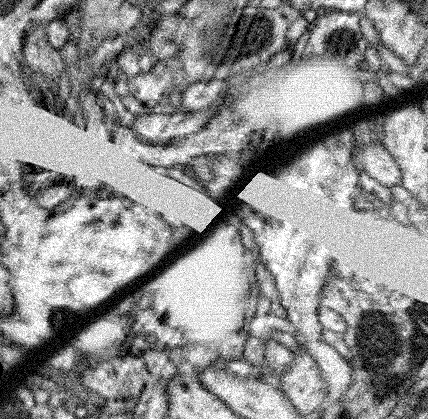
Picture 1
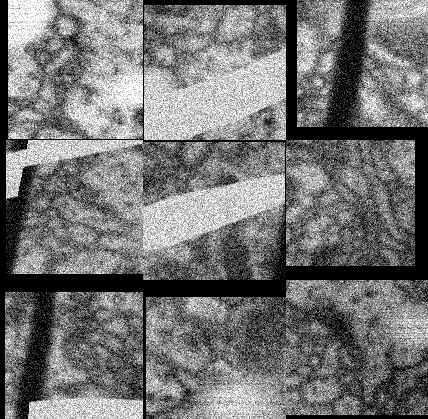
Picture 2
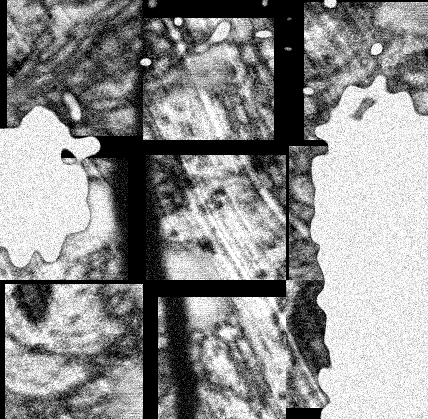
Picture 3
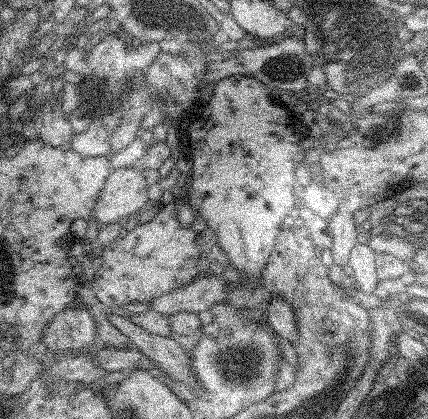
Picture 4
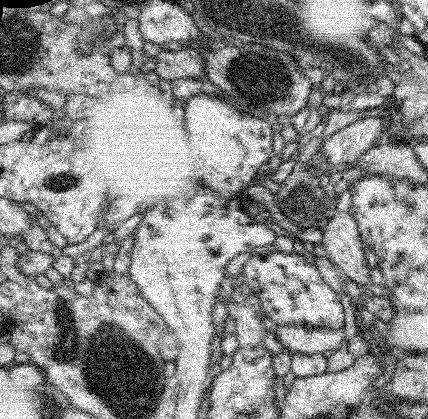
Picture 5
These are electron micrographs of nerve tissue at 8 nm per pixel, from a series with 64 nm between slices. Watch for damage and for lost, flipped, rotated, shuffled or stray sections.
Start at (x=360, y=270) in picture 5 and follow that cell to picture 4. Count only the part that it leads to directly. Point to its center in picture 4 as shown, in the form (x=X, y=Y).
(x=126, y=194)

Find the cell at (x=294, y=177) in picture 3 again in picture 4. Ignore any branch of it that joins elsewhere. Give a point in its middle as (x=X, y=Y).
(x=322, y=201)

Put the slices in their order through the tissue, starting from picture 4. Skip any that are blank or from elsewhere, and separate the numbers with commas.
4, 2, 1, 3, 5

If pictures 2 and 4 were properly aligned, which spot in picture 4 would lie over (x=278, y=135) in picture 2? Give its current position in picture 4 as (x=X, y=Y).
(x=12, y=189)

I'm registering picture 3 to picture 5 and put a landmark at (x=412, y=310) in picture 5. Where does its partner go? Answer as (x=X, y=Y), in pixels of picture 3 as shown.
(x=67, y=298)

